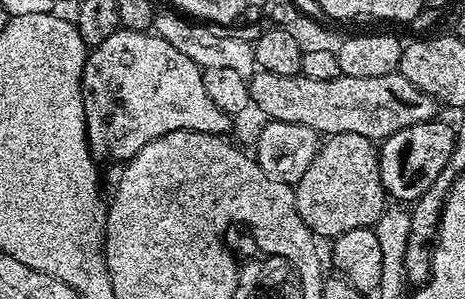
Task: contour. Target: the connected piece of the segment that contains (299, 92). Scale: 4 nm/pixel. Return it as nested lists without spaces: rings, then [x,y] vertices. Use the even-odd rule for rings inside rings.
[[[260,69],[248,76],[249,102],[258,107],[269,121],[291,121],[291,125],[307,125],[307,129],[315,129],[318,136],[328,137],[339,133],[359,133],[359,137],[367,137],[374,141],[382,141],[393,133],[407,129],[408,126],[431,122],[438,118],[439,104],[423,89],[411,85],[407,77],[399,73],[383,77],[347,77],[339,74],[334,79],[316,79],[306,75],[284,75],[283,73],[267,73]]]

